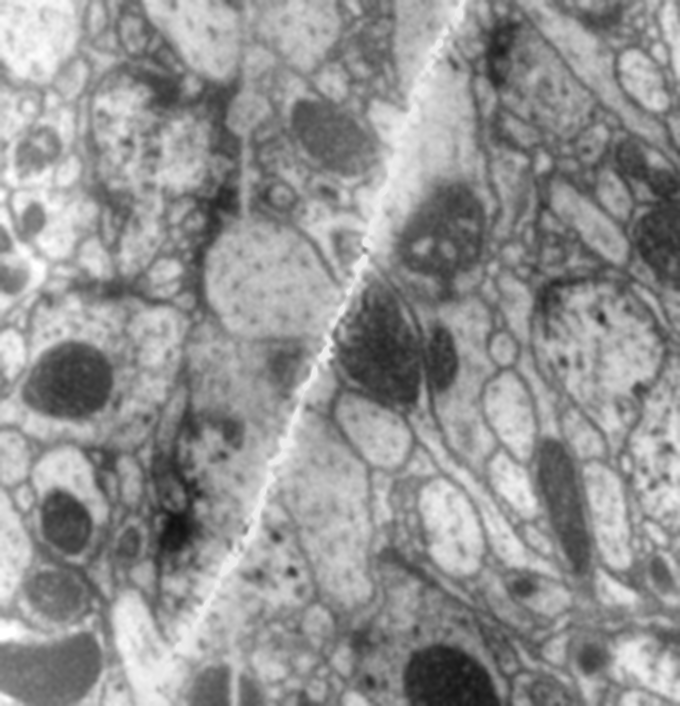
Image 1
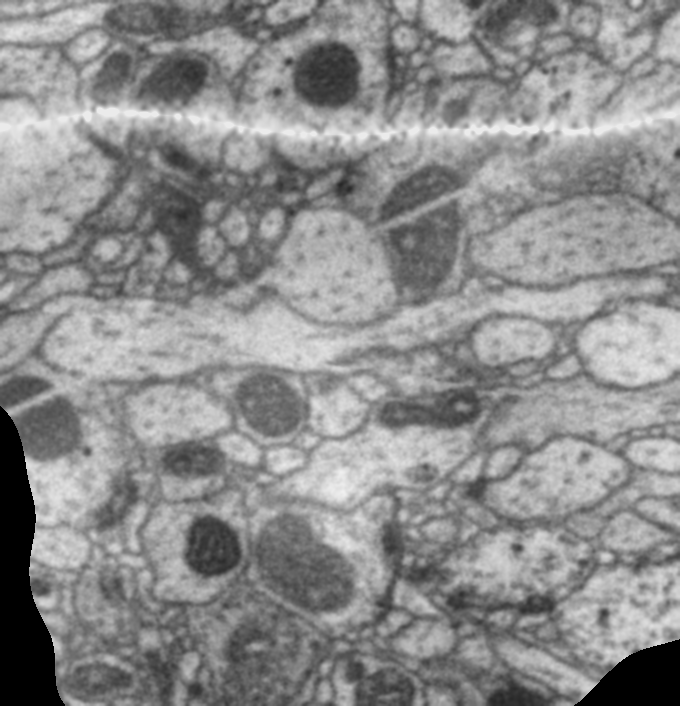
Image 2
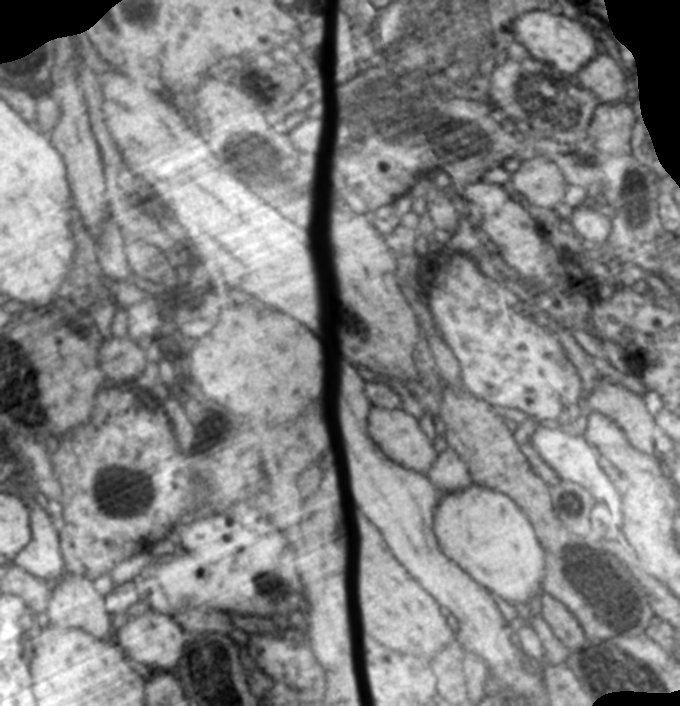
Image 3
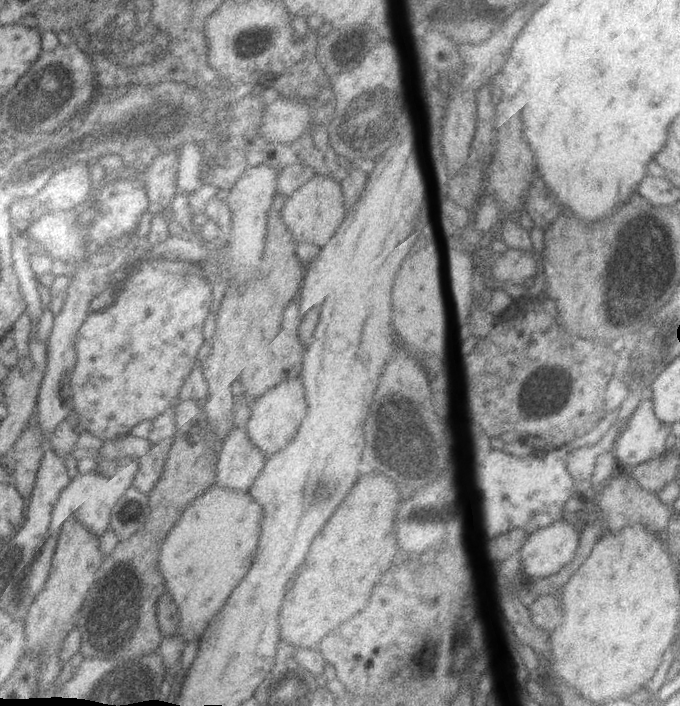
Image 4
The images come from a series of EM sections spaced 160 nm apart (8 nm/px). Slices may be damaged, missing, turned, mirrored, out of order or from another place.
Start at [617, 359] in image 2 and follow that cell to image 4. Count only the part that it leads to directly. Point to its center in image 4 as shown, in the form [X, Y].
[208, 552]

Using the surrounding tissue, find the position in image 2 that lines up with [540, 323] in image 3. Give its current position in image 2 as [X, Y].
[537, 533]

